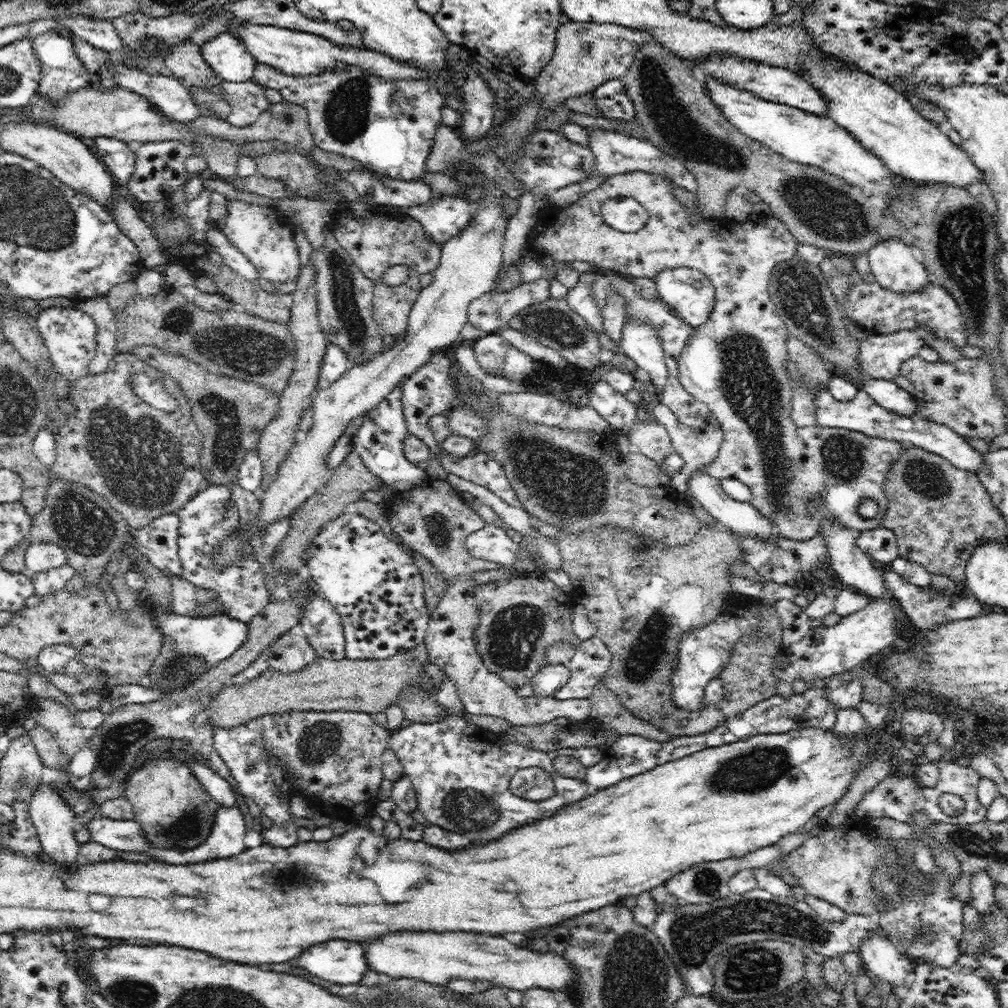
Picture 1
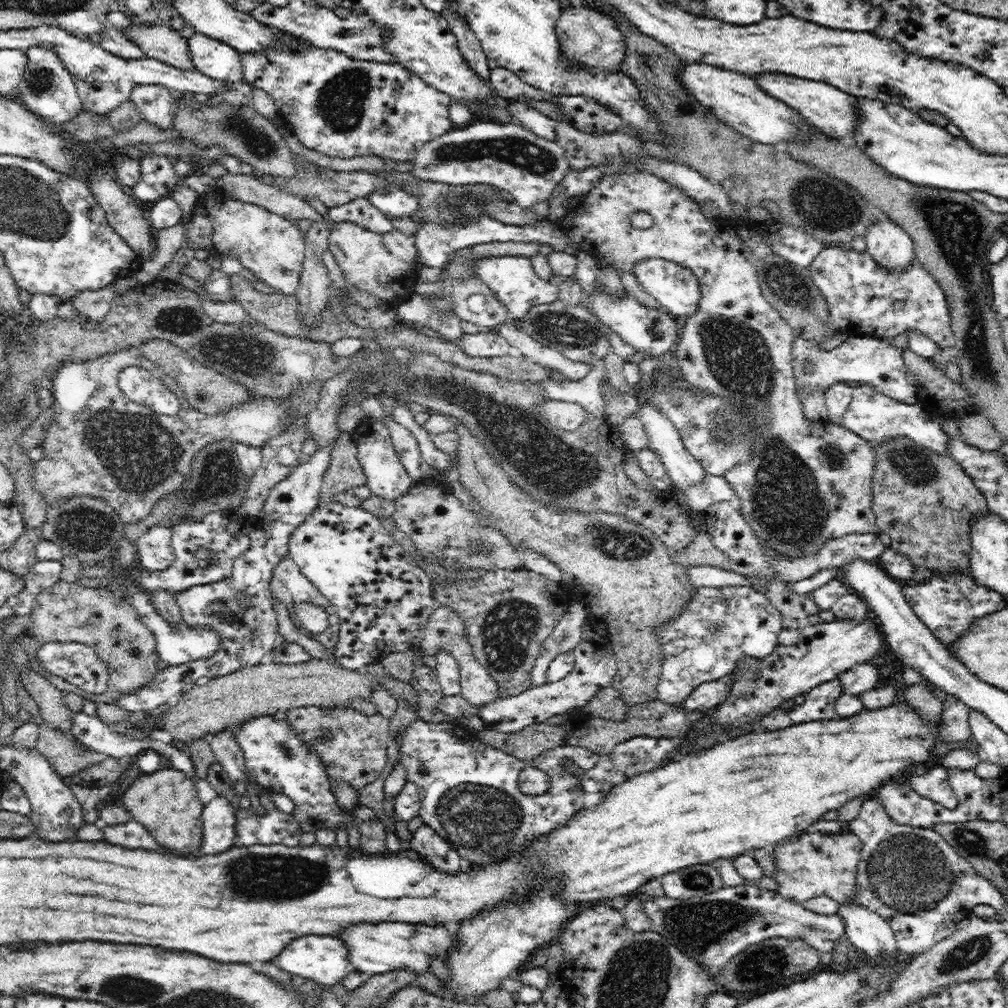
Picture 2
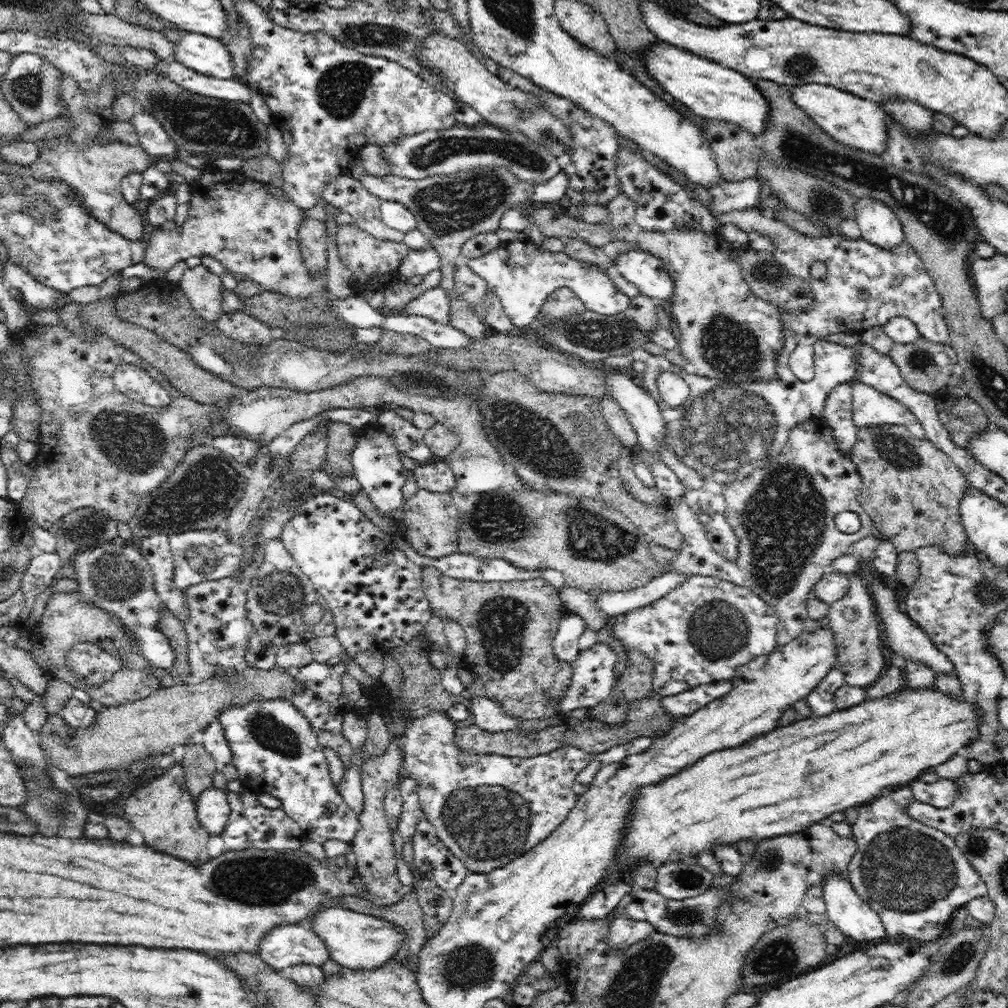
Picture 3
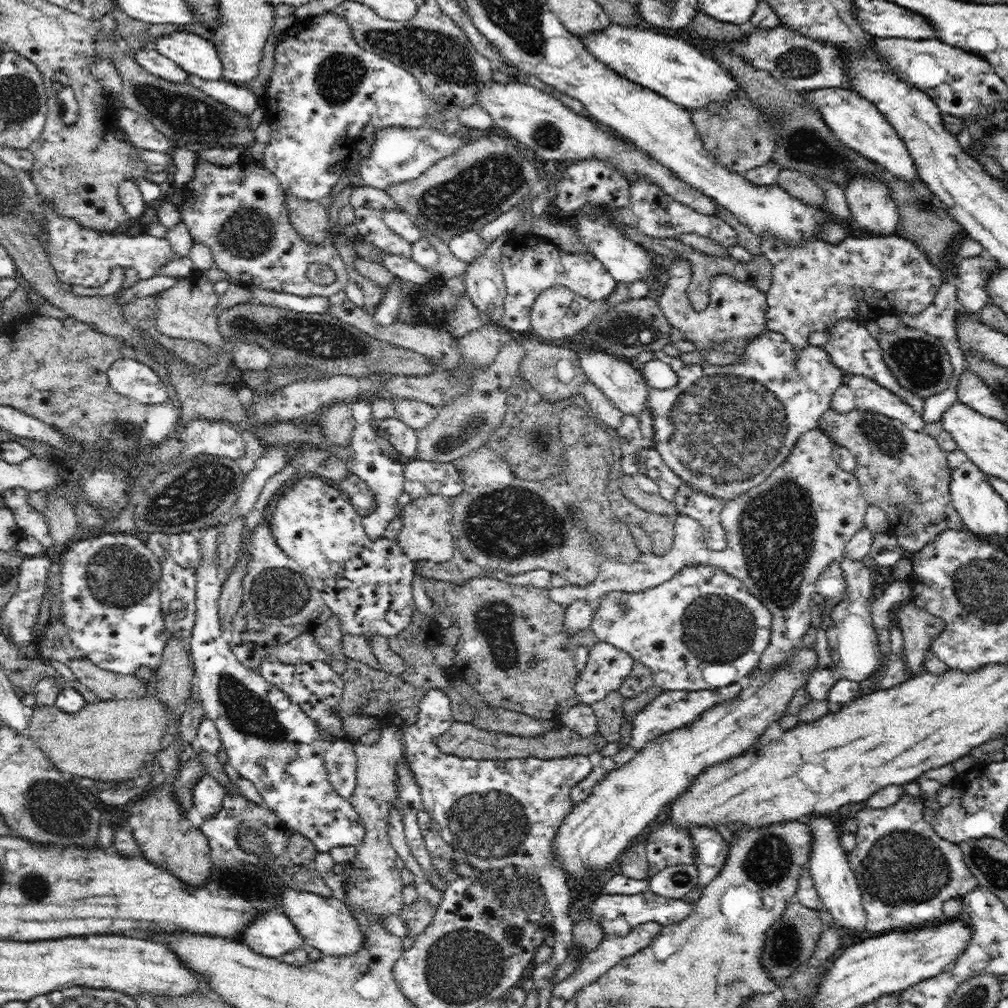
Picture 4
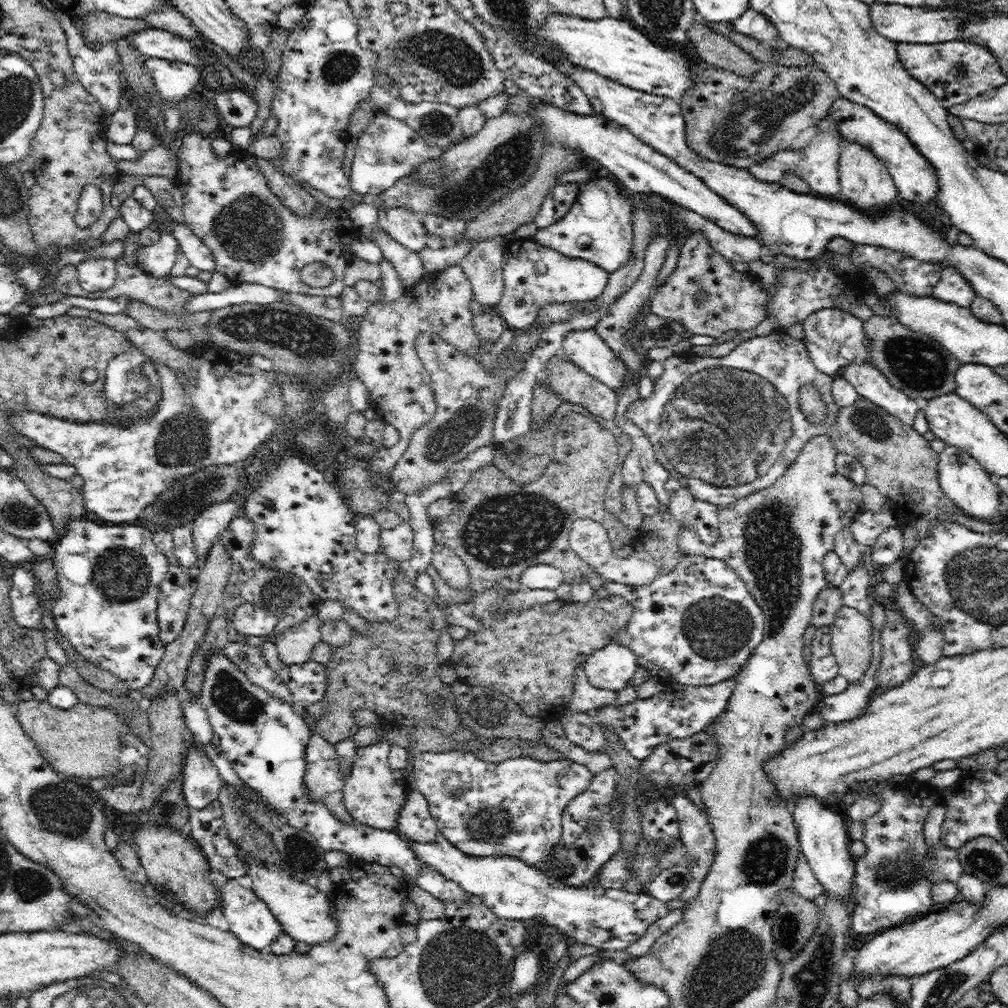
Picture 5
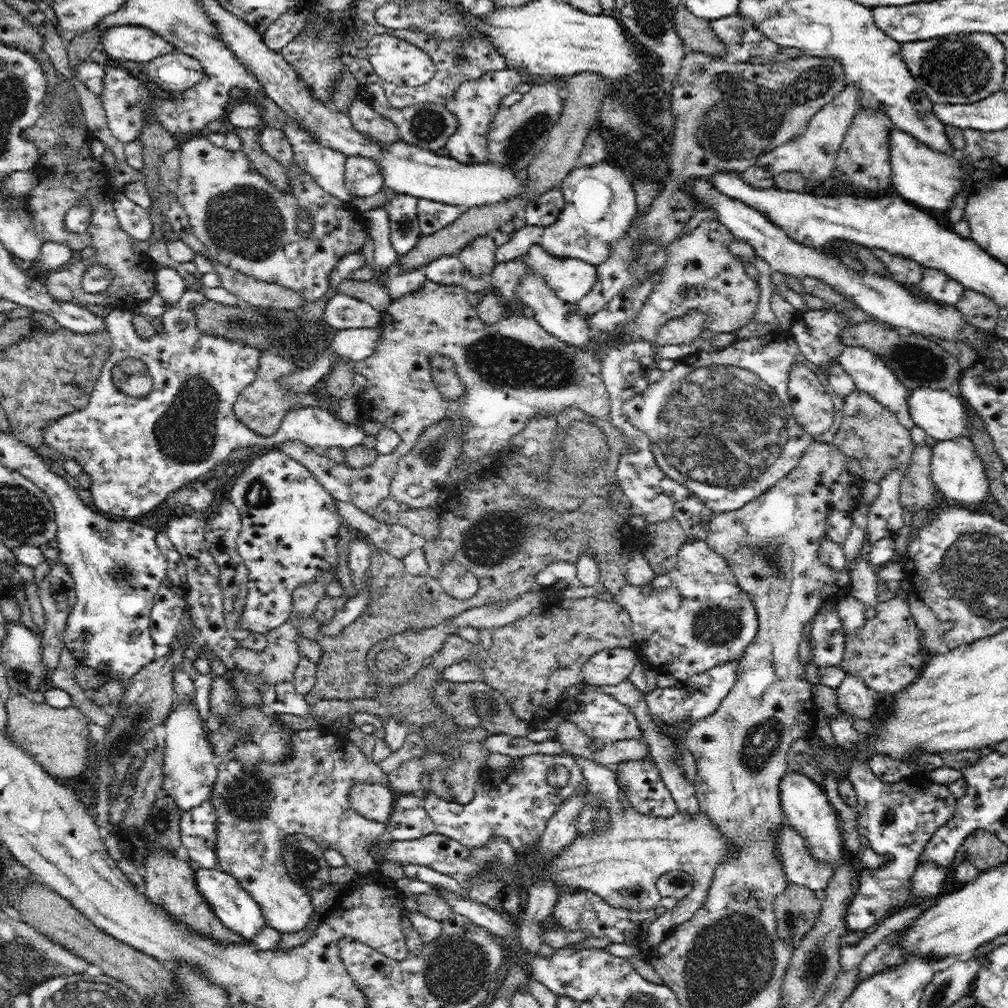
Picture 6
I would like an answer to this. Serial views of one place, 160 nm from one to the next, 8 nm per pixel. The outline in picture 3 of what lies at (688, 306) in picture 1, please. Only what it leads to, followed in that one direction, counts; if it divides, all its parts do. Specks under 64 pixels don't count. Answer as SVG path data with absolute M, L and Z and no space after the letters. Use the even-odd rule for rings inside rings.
M641 249L618 255L615 259L614 270L625 280L628 280L628 282L636 284L641 295L650 296L650 298L657 303L667 304L675 296L674 279L672 279L672 276L666 271L662 260Z

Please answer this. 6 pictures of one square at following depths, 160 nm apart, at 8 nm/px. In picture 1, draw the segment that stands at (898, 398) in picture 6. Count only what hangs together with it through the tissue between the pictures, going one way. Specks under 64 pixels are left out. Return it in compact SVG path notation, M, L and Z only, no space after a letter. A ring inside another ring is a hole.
M827 386L820 387L815 396L815 403L815 424L818 426L847 428L848 430L864 433L870 437L884 438L909 446L917 446L928 452L943 456L956 468L974 473L984 466L983 454L976 451L956 429L942 423L926 420L917 412L912 414L912 416L902 416L901 414L886 410L879 404L876 404L876 401L863 388L856 392L856 396L852 400L838 401L830 394Z

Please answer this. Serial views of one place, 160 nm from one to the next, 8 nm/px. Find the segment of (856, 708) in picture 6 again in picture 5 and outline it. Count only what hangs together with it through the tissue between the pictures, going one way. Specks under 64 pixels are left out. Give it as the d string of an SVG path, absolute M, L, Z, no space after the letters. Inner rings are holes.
M843 604L830 630L830 646L839 666L838 674L853 685L862 679L871 663L874 628L864 614Z

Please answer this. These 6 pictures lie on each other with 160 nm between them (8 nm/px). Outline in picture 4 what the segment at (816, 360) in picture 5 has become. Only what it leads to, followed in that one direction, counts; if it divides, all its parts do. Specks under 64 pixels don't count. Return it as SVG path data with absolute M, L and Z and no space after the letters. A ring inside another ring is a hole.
M842 320L832 324L828 330L824 330L829 336L829 341L824 344L824 349L828 351L831 362L838 366L844 374L866 376L870 380L876 381L880 386L887 388L890 392L897 394L906 404L909 404L918 414L922 415L925 398L922 398L898 385L895 377L891 374L888 366L884 363L882 349L876 338L873 338L866 329L865 323L861 320Z

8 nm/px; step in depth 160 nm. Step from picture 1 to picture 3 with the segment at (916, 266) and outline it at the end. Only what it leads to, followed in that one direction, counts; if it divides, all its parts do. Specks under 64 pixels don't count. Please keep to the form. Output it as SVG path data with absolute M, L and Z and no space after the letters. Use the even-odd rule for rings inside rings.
M862 196L857 198L854 209L864 241L880 248L898 248L903 244L906 237L901 222L886 203Z

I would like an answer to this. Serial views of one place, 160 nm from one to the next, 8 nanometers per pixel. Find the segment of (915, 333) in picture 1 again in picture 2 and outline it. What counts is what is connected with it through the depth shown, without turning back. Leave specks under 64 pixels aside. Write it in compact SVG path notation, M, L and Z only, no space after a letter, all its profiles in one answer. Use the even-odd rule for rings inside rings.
M873 336L847 337L832 350L822 350L817 340L795 337L792 348L792 367L796 379L798 400L812 391L824 391L836 383L870 384L894 400L916 404L919 400L917 389L906 381L906 366L903 349L893 346L887 339ZM805 363L812 363L812 370L805 373Z

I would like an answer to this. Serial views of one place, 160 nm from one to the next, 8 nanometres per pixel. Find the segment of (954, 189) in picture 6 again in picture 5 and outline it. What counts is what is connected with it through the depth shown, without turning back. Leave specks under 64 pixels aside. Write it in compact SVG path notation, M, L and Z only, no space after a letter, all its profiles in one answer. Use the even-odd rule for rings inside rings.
M838 95L838 98L832 103L829 114L833 118L834 122L837 122L839 133L844 138L845 142L853 141L870 148L871 151L886 165L894 184L898 189L899 199L904 204L904 198L906 200L916 200L916 202L928 202L934 200L938 194L938 177L934 167L920 154L920 151L915 147L915 144L895 125L884 120L882 117L876 115L874 111L871 111L868 107L862 106L850 102L842 95Z

